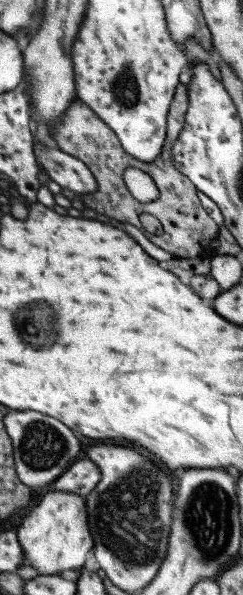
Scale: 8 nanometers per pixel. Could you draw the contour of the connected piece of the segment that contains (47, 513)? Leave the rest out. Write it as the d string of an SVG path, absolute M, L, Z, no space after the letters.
M49 490L17 528L17 542L23 550L27 566L35 568L39 576L59 576L63 570L83 570L85 558L93 550L87 518L87 504L83 496Z

